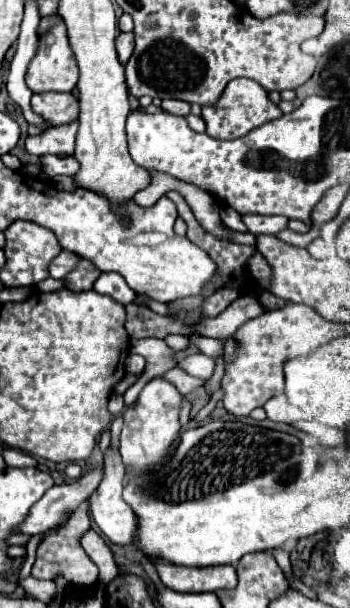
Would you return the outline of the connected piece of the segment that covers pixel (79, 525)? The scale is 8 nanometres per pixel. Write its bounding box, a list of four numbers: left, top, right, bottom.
[31,502,99,590]

